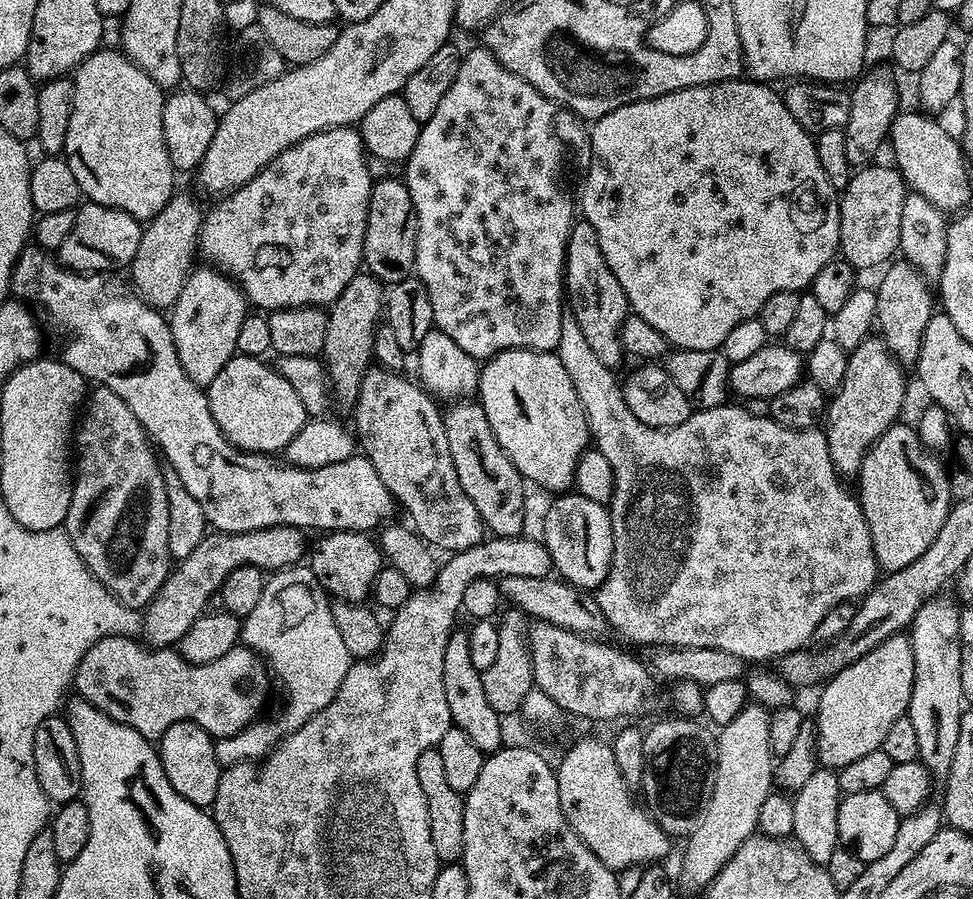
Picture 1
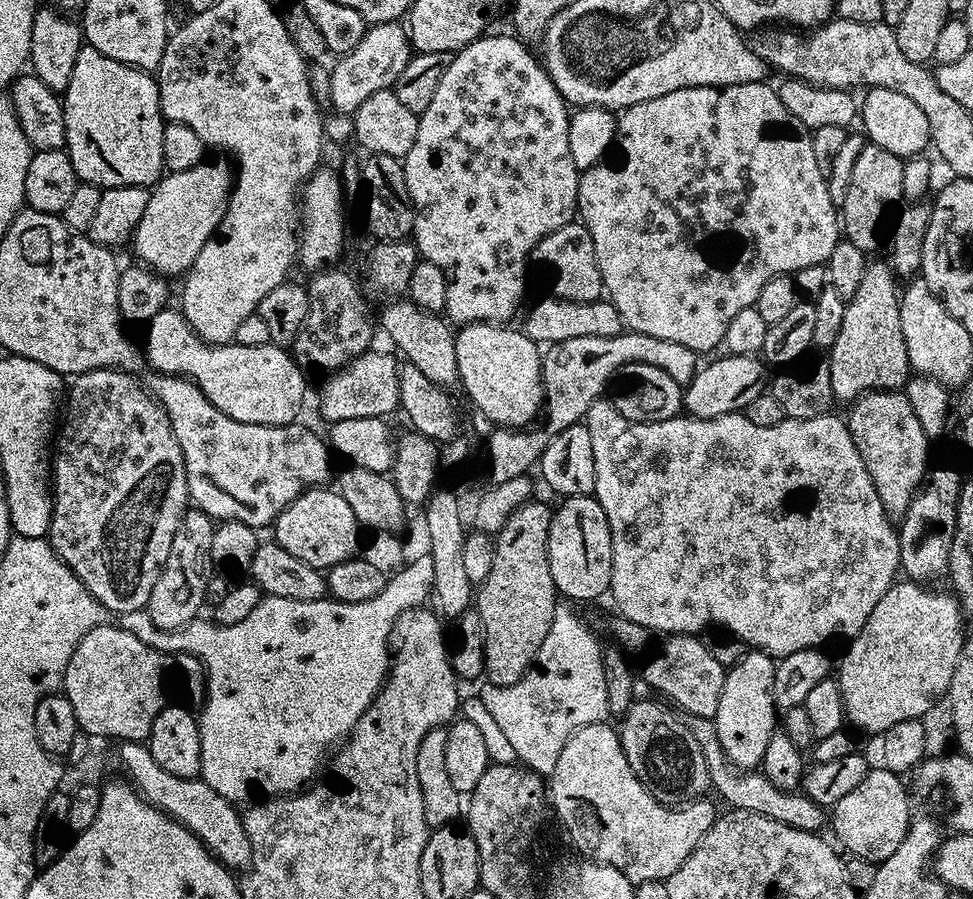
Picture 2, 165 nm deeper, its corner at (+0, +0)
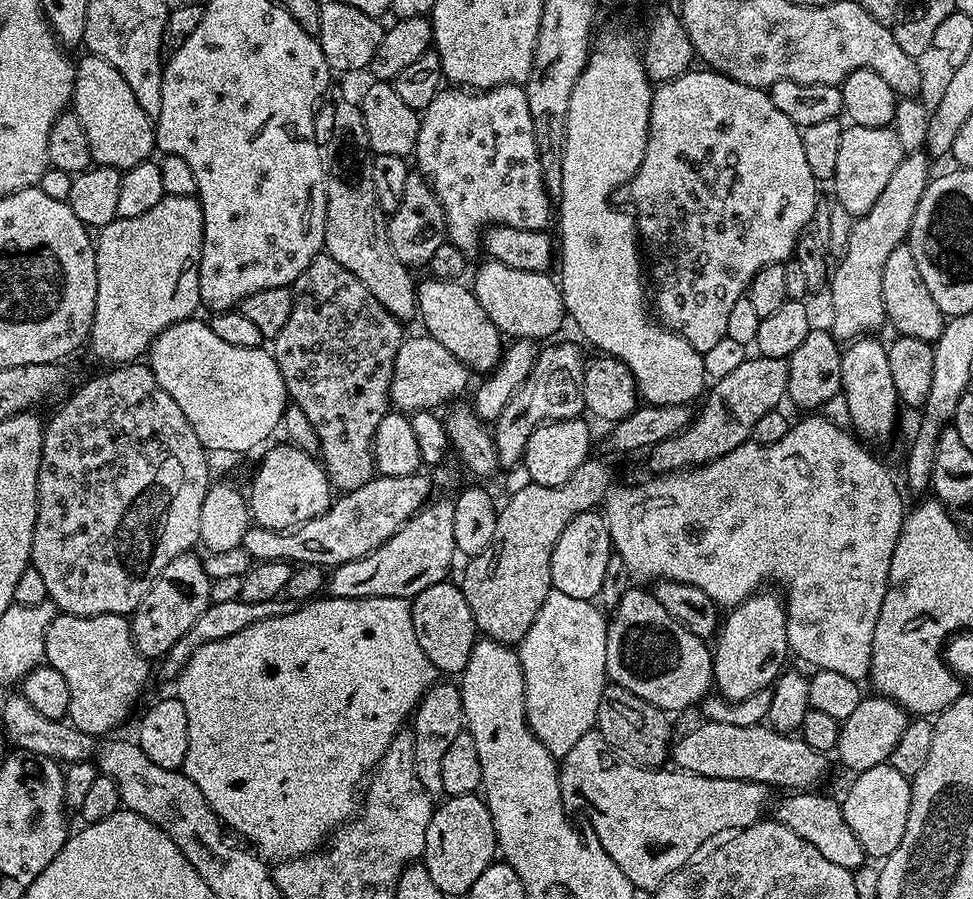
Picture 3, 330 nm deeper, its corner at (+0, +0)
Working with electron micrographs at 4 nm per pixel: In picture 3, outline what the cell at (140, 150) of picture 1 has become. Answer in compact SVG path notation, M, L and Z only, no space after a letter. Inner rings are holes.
M84 54L76 64L72 103L82 122L88 149L96 164L127 170L149 159L156 148L154 120L142 110L129 83L118 70L98 56Z

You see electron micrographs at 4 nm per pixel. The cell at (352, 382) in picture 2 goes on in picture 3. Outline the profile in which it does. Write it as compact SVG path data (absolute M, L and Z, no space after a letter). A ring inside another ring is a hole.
M427 334L419 335L405 335L398 346L398 354L394 357L392 385L388 395L391 407L405 414L436 410L463 397L460 395L468 384L468 376L470 377L469 368L458 358L454 358L454 354L450 354L450 350L442 346L442 342Z

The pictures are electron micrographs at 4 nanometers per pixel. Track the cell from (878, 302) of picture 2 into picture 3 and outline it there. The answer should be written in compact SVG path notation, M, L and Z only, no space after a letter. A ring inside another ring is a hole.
M923 151L909 152L904 161L894 170L886 190L882 190L878 202L864 216L855 217L850 230L850 242L839 257L840 265L835 265L830 276L832 288L832 324L830 331L837 340L851 342L876 334L880 327L885 327L884 303L882 302L882 270L886 258L898 245L905 243L912 225L918 202L926 190L930 173L930 160Z

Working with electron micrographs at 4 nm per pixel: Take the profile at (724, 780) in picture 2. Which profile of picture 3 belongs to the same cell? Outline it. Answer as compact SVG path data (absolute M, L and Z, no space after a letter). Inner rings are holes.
M796 790L788 796L774 812L774 818L782 826L794 830L798 838L806 838L814 850L822 850L826 854L829 862L835 862L836 865L842 866L849 870L861 868L866 862L862 842L854 838L854 830L850 830L849 824L844 817L844 809L841 801L832 796L823 796L820 790Z

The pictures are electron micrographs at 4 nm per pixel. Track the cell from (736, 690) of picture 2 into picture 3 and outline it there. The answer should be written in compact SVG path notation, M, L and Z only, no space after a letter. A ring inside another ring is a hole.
M761 590L723 617L712 657L714 688L725 700L741 701L763 693L775 681L790 649L786 638L786 605L779 595Z

